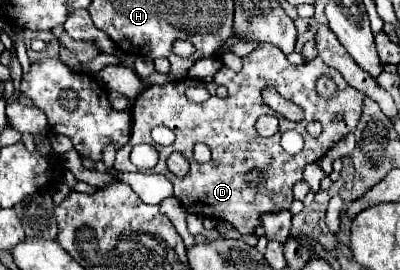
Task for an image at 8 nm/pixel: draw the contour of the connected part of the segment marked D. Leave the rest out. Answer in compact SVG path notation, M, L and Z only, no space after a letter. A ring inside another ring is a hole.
M270 44L258 46L254 52L244 56L244 68L234 72L222 66L212 82L182 78L176 82L166 82L162 86L146 86L134 100L132 108L132 138L124 146L130 150L136 144L150 144L158 150L158 164L150 172L166 172L166 158L172 152L180 152L190 162L190 172L186 176L174 176L174 196L182 202L186 212L220 218L230 222L240 234L252 234L256 226L260 226L260 216L272 210L290 210L294 200L292 186L302 180L302 170L310 162L318 162L338 140L342 140L348 132L352 132L362 114L364 94L352 88L336 68L326 66L318 56L300 66L292 66L286 56ZM320 76L330 76L336 82L336 94L332 98L324 98L316 92L316 82ZM224 84L228 88L226 98L216 96L216 86ZM188 86L204 86L210 92L210 98L202 104L190 102L184 96ZM264 86L274 86L286 100L298 102L298 108L304 112L302 122L290 122L282 114L268 108L260 92ZM262 114L274 114L280 120L280 130L272 138L262 138L256 130L256 120ZM308 122L320 122L322 134L312 138L306 132ZM154 126L166 126L176 134L176 142L170 146L160 146L150 138L150 130ZM286 130L298 130L304 136L304 148L298 154L288 154L280 146L280 136ZM196 142L204 142L212 150L212 160L206 164L198 164L192 156L192 148ZM252 168L258 168L266 174L266 180L260 184L244 184L244 174Z

